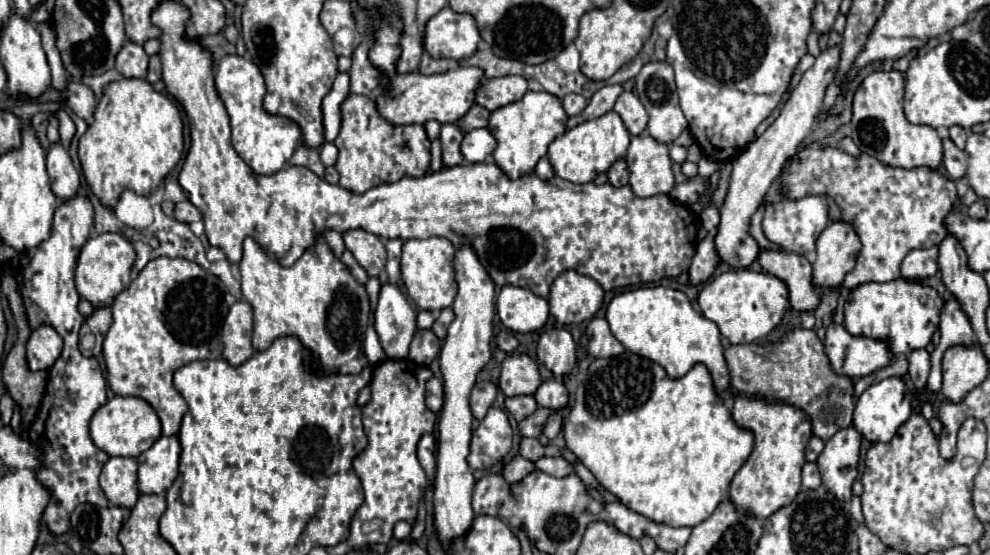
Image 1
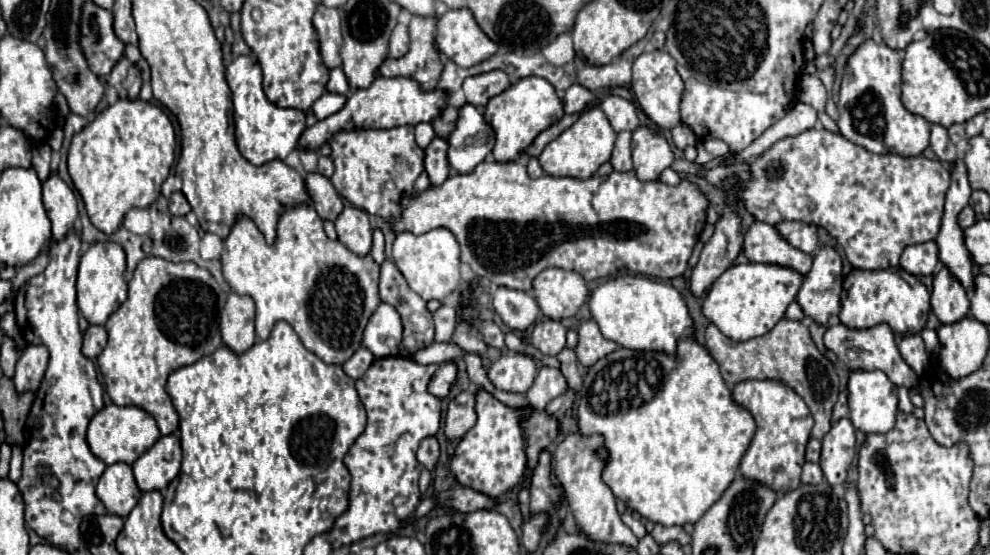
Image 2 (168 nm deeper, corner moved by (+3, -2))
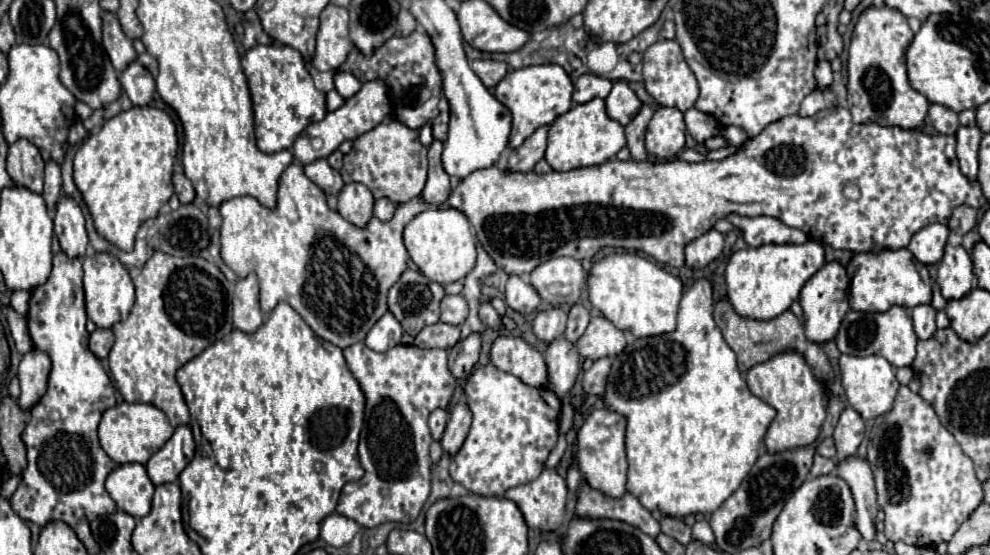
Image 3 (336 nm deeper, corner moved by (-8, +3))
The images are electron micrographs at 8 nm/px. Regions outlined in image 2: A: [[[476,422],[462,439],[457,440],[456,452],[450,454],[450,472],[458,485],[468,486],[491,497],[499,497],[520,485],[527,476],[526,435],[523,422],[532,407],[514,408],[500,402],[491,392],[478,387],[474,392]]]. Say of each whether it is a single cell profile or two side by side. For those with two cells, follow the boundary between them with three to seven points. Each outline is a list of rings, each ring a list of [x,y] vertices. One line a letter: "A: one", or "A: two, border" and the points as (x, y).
A: one

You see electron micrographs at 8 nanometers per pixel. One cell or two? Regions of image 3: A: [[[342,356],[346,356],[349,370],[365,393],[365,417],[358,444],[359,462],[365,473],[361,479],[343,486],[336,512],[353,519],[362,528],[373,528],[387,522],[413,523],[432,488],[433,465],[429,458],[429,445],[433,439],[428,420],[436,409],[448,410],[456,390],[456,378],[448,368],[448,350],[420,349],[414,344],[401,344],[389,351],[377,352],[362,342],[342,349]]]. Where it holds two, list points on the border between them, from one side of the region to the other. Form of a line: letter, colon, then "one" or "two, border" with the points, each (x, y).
A: one

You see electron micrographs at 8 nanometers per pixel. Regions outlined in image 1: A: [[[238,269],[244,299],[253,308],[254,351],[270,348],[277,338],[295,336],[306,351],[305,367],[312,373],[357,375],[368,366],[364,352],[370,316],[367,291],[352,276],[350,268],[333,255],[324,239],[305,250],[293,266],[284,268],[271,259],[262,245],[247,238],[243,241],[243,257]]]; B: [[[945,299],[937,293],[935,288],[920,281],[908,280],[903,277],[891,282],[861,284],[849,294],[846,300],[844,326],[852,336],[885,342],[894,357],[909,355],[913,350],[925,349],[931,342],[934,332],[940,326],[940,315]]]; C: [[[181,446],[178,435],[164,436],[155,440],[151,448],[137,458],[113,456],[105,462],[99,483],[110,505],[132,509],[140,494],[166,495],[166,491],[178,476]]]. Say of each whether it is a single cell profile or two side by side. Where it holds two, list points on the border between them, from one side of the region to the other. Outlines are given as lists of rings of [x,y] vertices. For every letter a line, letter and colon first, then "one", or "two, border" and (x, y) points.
A: one
B: one
C: two, border (136, 458), (136, 483), (140, 493)

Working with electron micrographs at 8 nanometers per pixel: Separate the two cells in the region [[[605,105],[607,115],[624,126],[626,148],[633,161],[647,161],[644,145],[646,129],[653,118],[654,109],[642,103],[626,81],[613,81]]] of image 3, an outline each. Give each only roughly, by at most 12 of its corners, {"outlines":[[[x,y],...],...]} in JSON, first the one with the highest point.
{"outlines":[[[613,81],[607,115],[623,126],[644,104],[628,83]],[[643,104],[624,126],[626,148],[633,161],[647,161],[646,129],[654,109]]]}

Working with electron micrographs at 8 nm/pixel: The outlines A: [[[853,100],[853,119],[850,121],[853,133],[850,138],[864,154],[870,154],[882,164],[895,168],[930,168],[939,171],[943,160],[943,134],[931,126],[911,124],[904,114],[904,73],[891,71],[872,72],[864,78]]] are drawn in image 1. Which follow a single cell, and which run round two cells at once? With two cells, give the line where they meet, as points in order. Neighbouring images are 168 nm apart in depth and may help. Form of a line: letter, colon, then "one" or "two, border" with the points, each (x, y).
A: one

